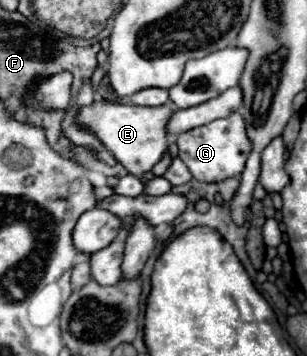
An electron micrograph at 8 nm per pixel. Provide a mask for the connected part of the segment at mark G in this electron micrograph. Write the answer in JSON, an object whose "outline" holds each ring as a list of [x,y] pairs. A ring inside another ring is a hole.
{"outline":[[[233,112],[227,118],[219,118],[213,120],[211,124],[179,134],[177,146],[179,146],[179,158],[185,162],[193,178],[197,178],[199,182],[223,182],[227,178],[239,176],[251,152],[251,140],[247,140],[245,120],[239,112]]]}

